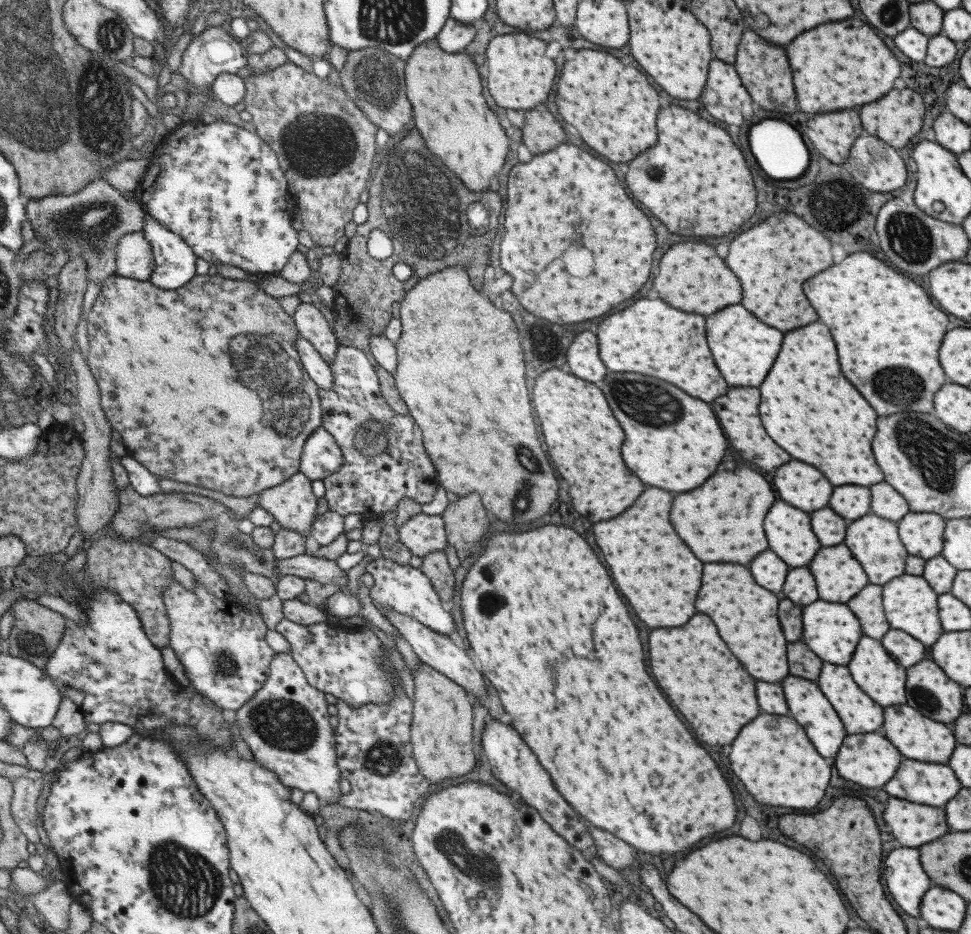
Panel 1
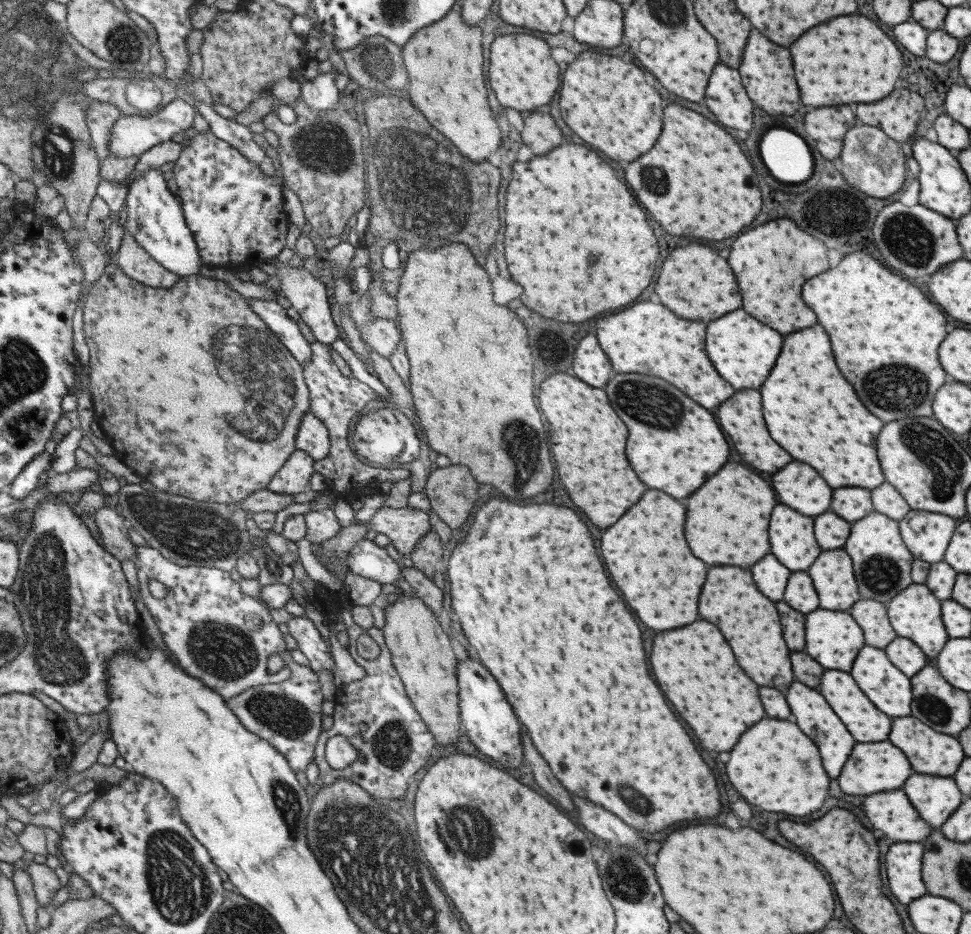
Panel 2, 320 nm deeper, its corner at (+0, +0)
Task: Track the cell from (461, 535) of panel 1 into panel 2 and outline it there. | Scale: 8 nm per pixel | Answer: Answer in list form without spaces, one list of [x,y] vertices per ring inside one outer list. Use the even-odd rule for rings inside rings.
[[[463,466],[437,467],[426,479],[423,493],[429,501],[429,508],[435,512],[450,529],[459,528],[475,500],[478,482]]]

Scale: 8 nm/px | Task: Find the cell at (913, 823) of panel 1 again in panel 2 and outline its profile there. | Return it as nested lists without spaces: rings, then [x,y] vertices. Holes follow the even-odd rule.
[[[901,790],[877,792],[877,794],[867,796],[863,800],[863,812],[875,830],[881,830],[889,840],[895,840],[895,842],[919,842],[927,838],[933,831],[927,828],[927,824],[923,824],[923,820],[917,816],[915,808],[909,804],[909,800],[905,798]]]

